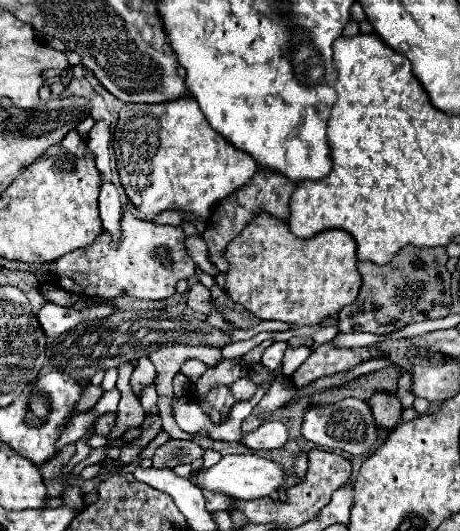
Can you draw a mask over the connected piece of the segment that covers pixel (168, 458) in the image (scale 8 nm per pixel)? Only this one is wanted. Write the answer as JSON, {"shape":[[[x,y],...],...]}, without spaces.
{"shape":[[[169,439],[167,443],[163,443],[155,451],[155,455],[153,455],[153,467],[155,469],[163,469],[163,467],[173,469],[175,465],[181,465],[181,463],[193,463],[201,455],[203,455],[203,449],[195,441]]]}

